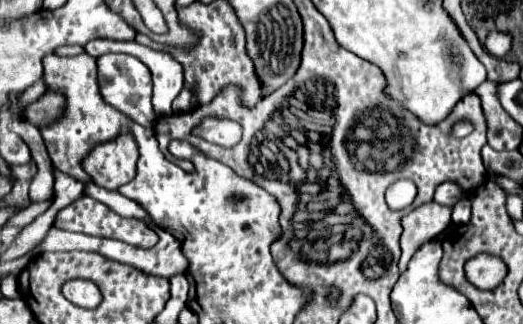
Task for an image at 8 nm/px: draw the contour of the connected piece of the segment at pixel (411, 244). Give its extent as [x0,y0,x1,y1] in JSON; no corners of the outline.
[398,202,450,272]

